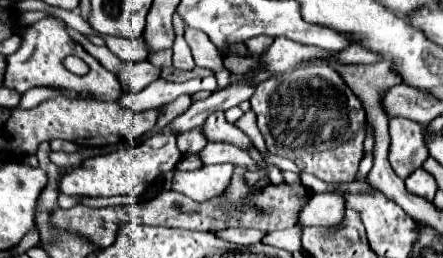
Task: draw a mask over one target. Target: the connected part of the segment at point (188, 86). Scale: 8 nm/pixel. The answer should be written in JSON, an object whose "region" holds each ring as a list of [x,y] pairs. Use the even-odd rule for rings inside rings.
{"region":[[[214,76],[192,78],[188,82],[168,82],[168,80],[158,78],[158,80],[154,80],[152,84],[148,84],[138,94],[124,94],[120,102],[128,110],[142,112],[146,108],[156,108],[156,106],[170,104],[180,94],[194,94],[198,90],[210,90],[210,92],[214,92],[216,90],[216,78]]]}

